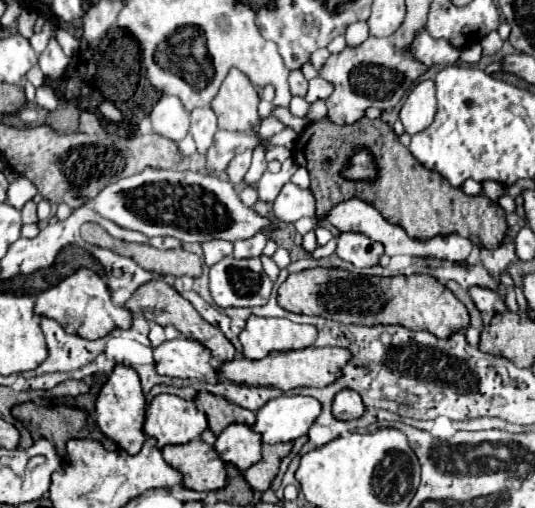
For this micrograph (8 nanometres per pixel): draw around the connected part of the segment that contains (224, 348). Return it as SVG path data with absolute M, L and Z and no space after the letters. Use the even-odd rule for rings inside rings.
M153 279L153 281L141 285L141 287L133 293L133 297L127 301L125 307L127 307L131 313L139 313L139 311L141 311L141 313L145 315L145 319L155 321L155 323L159 323L159 325L173 325L177 331L181 331L183 337L195 339L195 341L203 343L207 349L211 349L213 357L215 357L217 361L221 361L221 363L231 361L231 359L235 357L235 347L233 347L231 341L223 335L223 331L221 331L219 327L213 327L211 323L207 323L207 321L195 311L195 307L193 307L185 297L181 297L181 295L177 293L175 287L167 285L167 283L161 281L161 279Z

